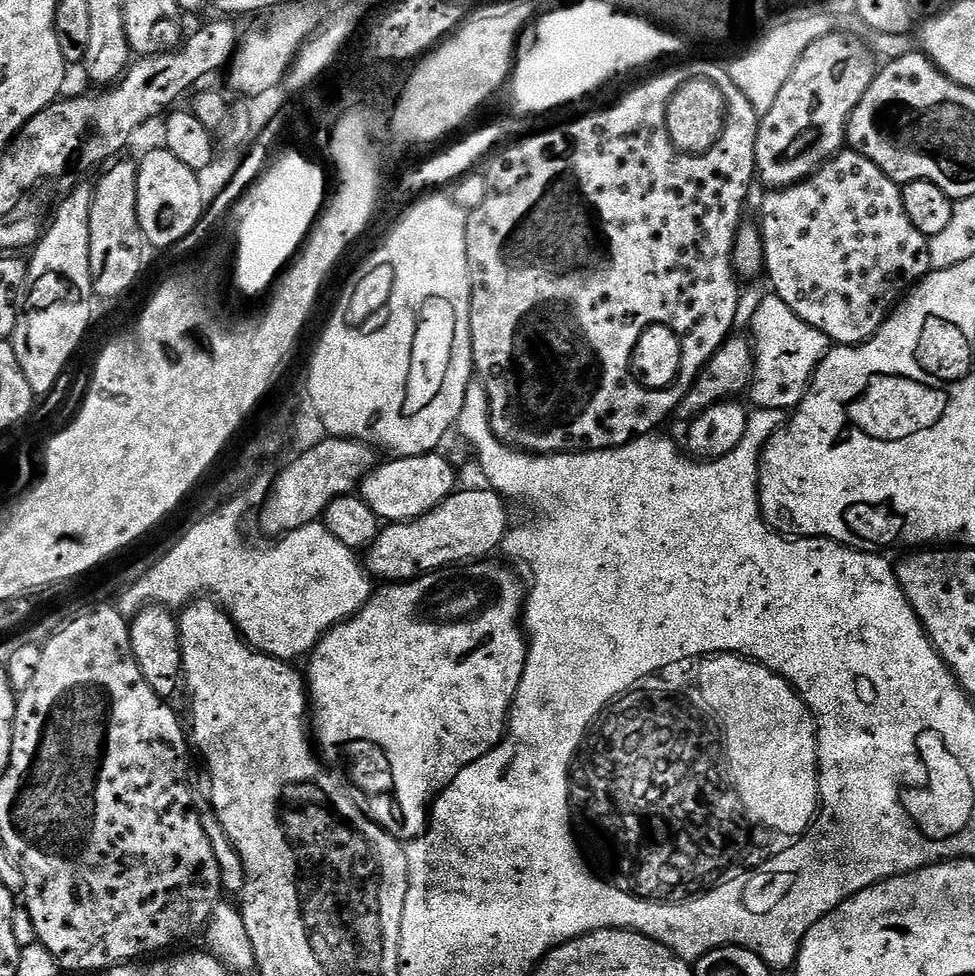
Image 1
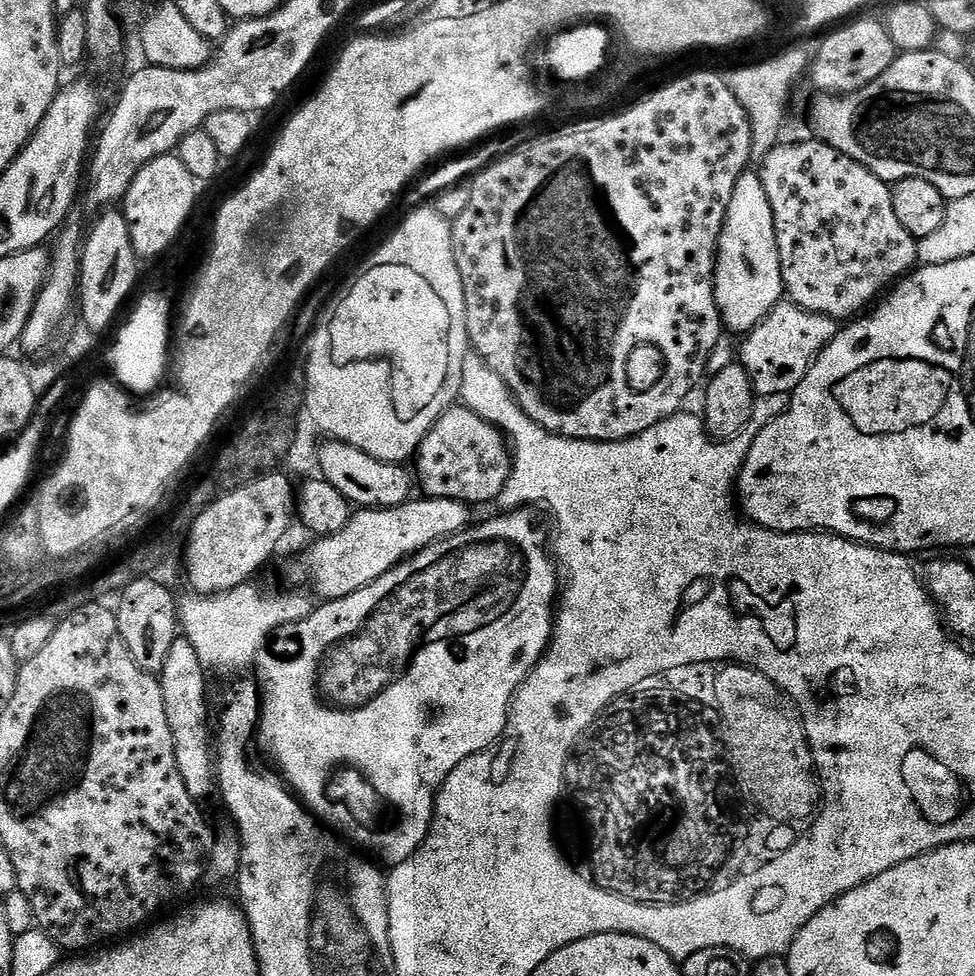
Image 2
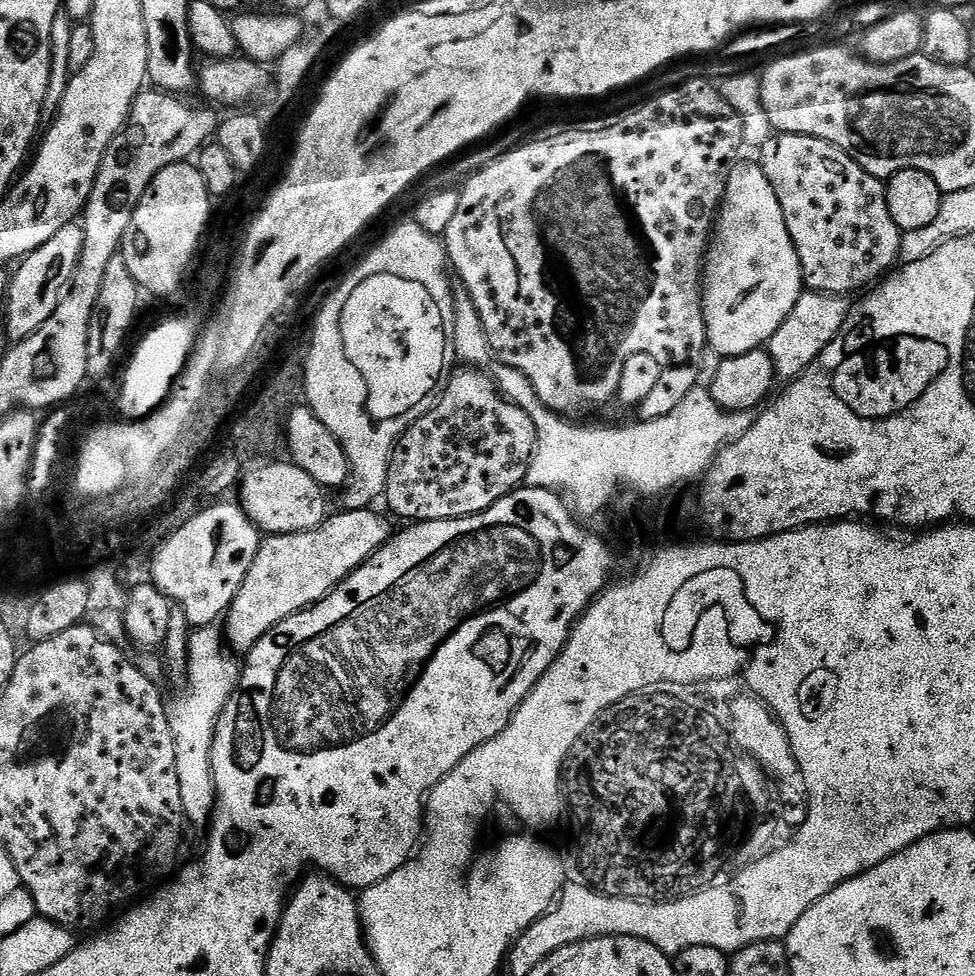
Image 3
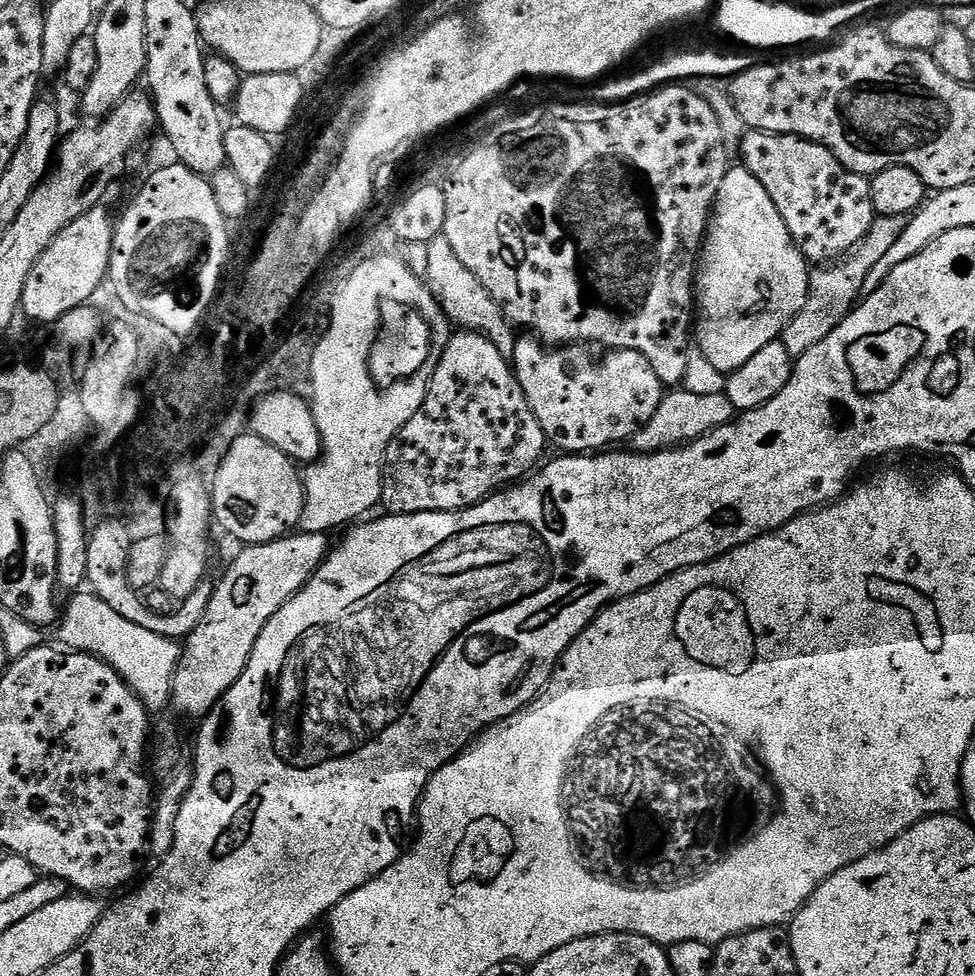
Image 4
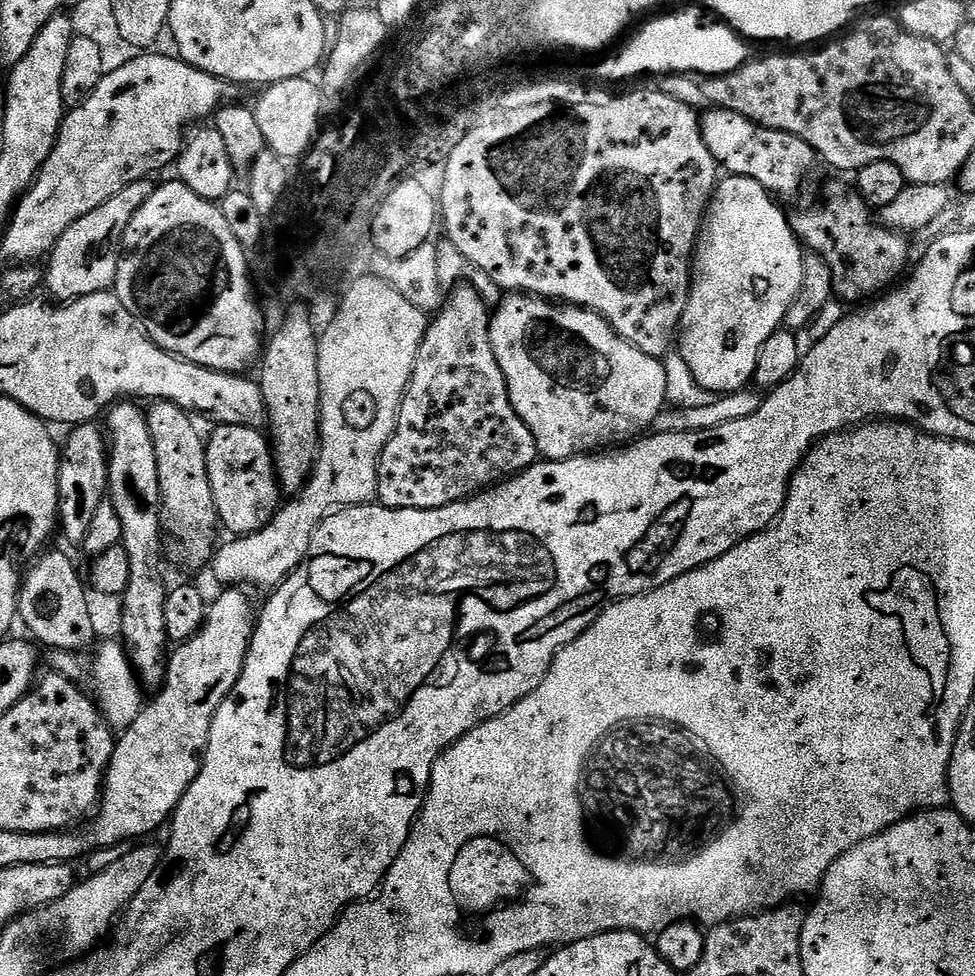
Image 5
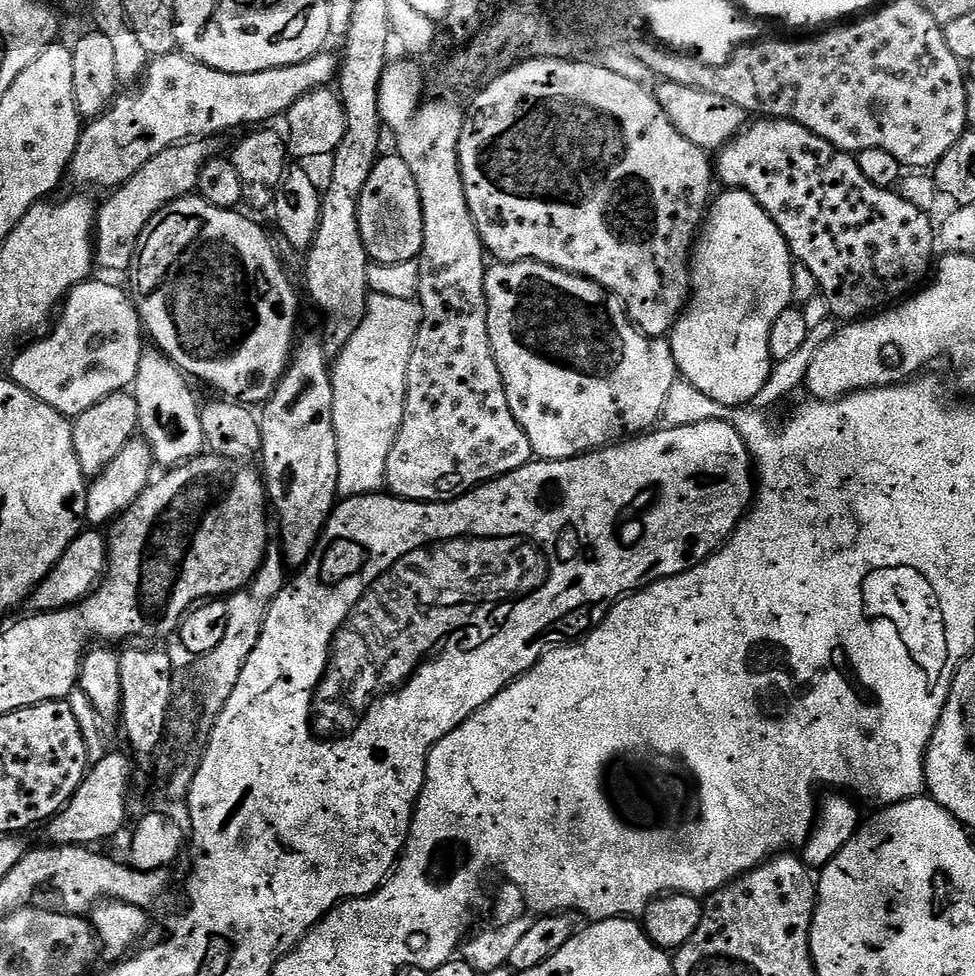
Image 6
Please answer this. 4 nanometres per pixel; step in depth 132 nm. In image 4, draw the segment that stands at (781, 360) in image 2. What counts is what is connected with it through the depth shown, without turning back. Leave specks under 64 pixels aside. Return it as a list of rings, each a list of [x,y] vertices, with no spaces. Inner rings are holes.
[[[877,216],[870,226],[870,236],[852,249],[847,256],[831,266],[820,266],[809,275],[808,297],[806,306],[798,310],[798,314],[783,330],[782,339],[786,350],[795,358],[806,354],[806,350],[818,346],[822,338],[826,338],[845,320],[861,299],[862,282],[866,282],[866,274],[888,253],[890,246],[898,242],[898,234],[906,230],[907,216]]]

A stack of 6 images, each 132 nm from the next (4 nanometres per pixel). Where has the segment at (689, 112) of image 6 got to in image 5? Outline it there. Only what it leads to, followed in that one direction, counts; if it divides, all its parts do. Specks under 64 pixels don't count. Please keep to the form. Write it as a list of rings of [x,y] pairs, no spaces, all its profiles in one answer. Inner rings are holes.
[[[709,107],[700,116],[700,129],[710,154],[714,154],[717,165],[725,173],[749,176],[776,198],[794,195],[818,165],[816,152],[802,138],[755,124],[742,114],[734,114],[725,108]]]

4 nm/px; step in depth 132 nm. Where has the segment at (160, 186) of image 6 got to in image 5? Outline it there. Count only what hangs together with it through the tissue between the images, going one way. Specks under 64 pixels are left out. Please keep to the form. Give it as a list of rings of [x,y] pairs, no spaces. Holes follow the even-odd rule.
[[[145,178],[138,182],[130,182],[114,198],[102,202],[98,210],[90,210],[74,226],[62,234],[62,238],[52,247],[50,255],[47,257],[48,272],[46,268],[46,288],[57,296],[55,299],[60,302],[77,300],[90,294],[109,291],[116,283],[118,266],[120,265],[120,256],[108,256],[112,251],[121,247],[126,230],[138,214],[138,210],[150,198],[154,184],[151,179]]]

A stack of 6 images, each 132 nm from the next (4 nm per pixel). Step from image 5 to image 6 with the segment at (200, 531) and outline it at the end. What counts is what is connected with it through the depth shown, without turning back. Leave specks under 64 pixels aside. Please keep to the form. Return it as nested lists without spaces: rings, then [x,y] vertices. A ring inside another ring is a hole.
[[[156,350],[145,351],[139,360],[138,374],[132,387],[135,401],[138,402],[139,433],[147,441],[152,450],[153,459],[157,465],[164,468],[173,468],[194,457],[201,455],[206,448],[202,424],[200,420],[200,404],[190,387],[187,386],[187,377],[163,353]]]

